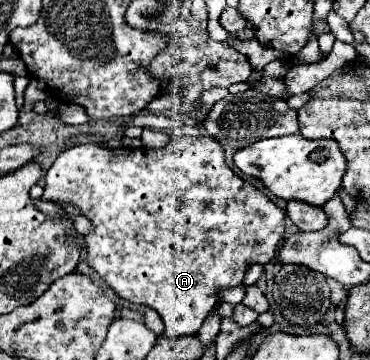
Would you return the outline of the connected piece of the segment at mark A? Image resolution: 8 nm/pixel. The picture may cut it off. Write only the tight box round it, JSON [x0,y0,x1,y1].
[44,135,286,339]

